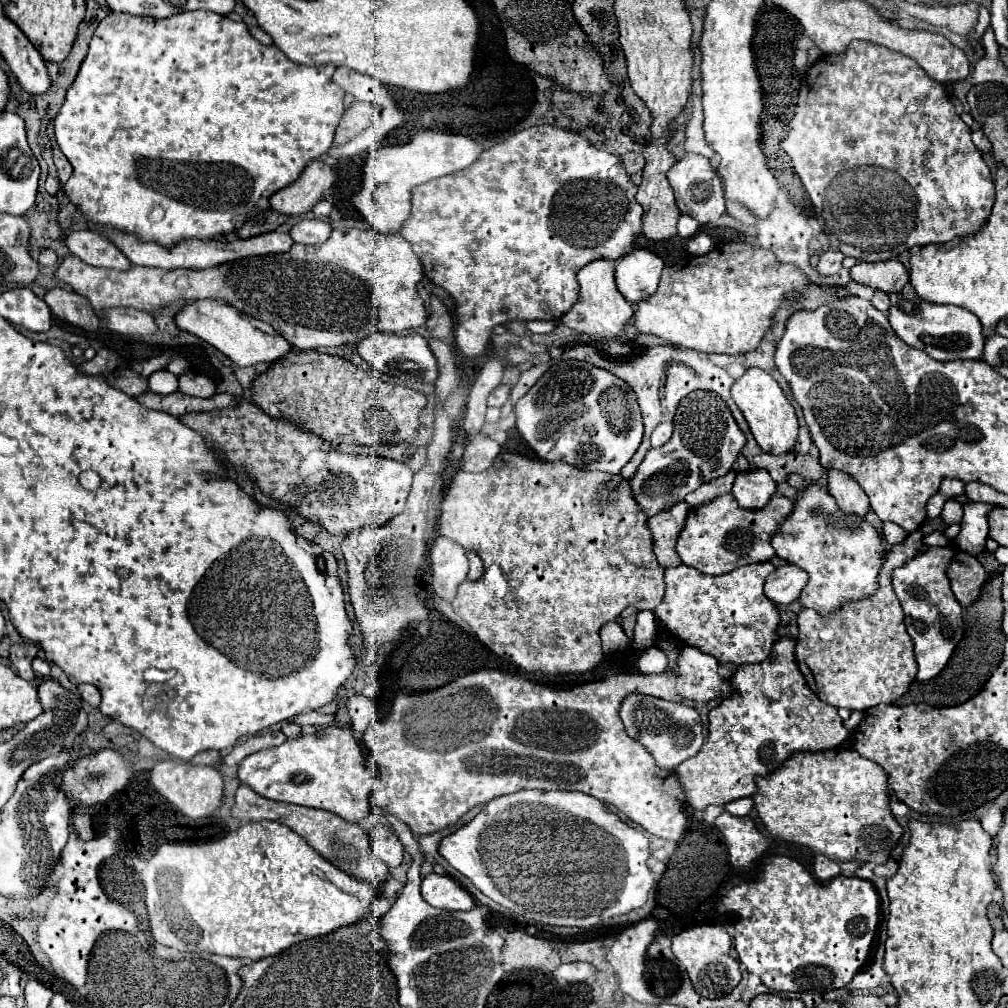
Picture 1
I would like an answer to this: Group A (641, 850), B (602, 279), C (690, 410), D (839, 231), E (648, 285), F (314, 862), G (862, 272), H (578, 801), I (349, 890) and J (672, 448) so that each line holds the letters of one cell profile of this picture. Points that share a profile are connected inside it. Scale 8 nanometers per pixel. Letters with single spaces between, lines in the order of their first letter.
A H
B
C J
D
E
F I
G

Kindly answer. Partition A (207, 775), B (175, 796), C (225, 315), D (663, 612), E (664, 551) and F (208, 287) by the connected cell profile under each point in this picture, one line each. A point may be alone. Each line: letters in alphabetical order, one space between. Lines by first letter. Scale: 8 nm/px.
A B
C
D
E
F

